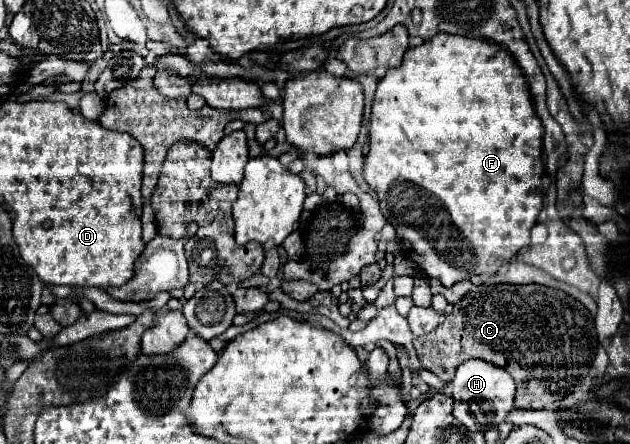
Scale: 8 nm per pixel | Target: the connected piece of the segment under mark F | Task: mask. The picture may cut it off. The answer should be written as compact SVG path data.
M437 34L435 38L427 40L417 48L409 48L405 52L403 64L399 68L387 70L385 78L381 78L373 110L371 110L371 124L369 124L369 154L365 158L365 180L369 188L377 194L383 216L395 228L399 240L405 246L405 252L417 266L429 276L437 278L443 286L453 286L455 282L469 280L473 274L497 274L499 268L509 262L515 254L523 248L531 246L529 230L537 222L537 216L543 208L541 196L541 178L545 174L545 166L541 160L543 154L543 124L533 110L531 94L527 90L527 80L523 78L523 70L503 46L483 40L483 38L467 38L467 36L453 36L453 34Z

